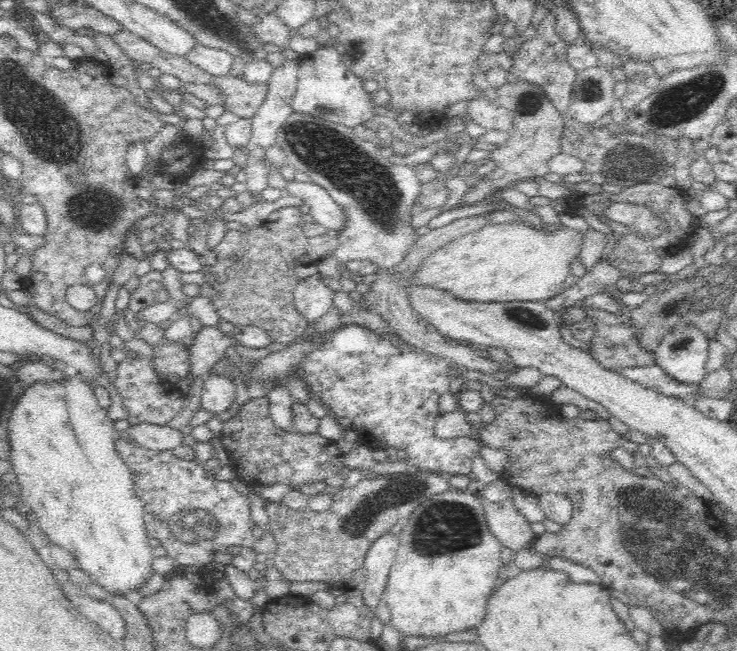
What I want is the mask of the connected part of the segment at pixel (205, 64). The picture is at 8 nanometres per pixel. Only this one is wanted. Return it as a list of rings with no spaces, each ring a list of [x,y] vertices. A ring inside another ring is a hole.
[[[196,44],[185,56],[190,63],[216,77],[222,77],[232,72],[233,56],[222,49],[208,48]]]

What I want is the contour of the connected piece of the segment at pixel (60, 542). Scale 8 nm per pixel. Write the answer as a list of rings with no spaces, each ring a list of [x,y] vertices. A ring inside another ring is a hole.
[[[66,371],[68,378],[61,381],[42,381],[31,385],[24,384],[22,396],[18,398],[14,410],[10,412],[10,418],[8,419],[8,436],[10,443],[10,456],[9,461],[12,463],[12,472],[17,476],[17,483],[21,486],[20,502],[27,508],[30,508],[31,512],[34,512],[38,524],[40,524],[40,534],[48,538],[48,544],[54,544],[64,548],[74,559],[76,559],[77,567],[82,569],[85,573],[88,573],[92,577],[94,583],[102,586],[102,588],[108,591],[108,594],[122,594],[125,595],[137,591],[142,585],[145,584],[145,580],[150,580],[155,573],[152,570],[153,553],[148,543],[149,536],[147,535],[146,525],[143,519],[144,507],[141,498],[134,490],[133,472],[126,466],[126,463],[120,458],[120,455],[115,449],[115,437],[117,436],[116,430],[113,426],[113,421],[107,417],[107,410],[100,407],[95,396],[92,385],[82,377],[81,373],[76,371]]]

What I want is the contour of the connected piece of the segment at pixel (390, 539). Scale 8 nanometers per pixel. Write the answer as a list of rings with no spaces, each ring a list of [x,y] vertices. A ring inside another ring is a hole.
[[[391,532],[378,537],[363,560],[365,581],[361,584],[365,608],[374,611],[384,596],[389,570],[397,556],[399,537]]]

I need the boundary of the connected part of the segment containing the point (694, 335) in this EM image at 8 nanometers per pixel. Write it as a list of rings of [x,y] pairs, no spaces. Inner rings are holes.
[[[690,325],[676,326],[668,331],[653,351],[654,364],[678,382],[699,384],[706,376],[709,338]]]

